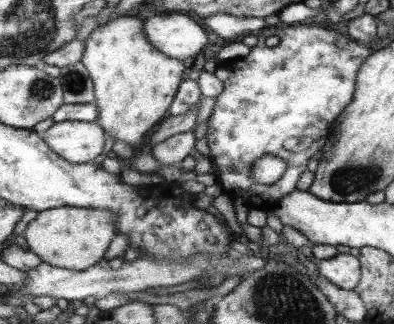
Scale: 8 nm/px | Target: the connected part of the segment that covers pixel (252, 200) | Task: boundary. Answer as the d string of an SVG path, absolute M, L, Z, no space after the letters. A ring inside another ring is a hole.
M314 26L265 27L257 32L258 42L251 52L241 59L226 61L214 72L224 81L224 91L216 98L212 113L208 117L208 131L205 135L209 158L215 161L217 182L231 200L239 197L248 208L271 210L283 197L297 190L301 174L309 171L313 156L321 157L321 149L329 140L340 114L348 108L356 96L357 77L361 67L374 53L370 45L362 44L338 30ZM269 36L278 36L279 44L267 46ZM275 155L285 160L288 168L281 180L275 184L257 184L251 176L251 167L263 156Z

